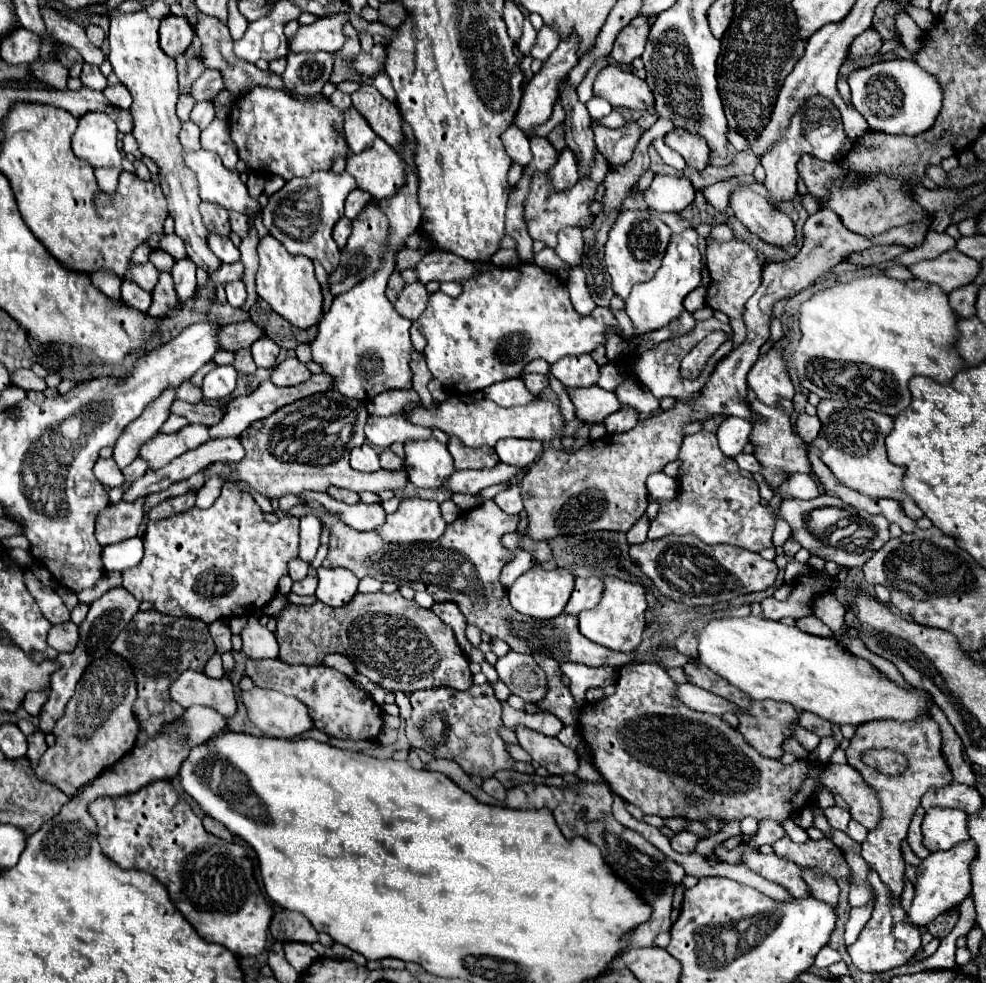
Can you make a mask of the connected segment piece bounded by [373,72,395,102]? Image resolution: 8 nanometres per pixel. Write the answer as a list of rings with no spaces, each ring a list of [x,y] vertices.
[[[381,72],[381,74],[377,74],[377,78],[373,78],[373,86],[387,98],[387,100],[391,100],[391,102],[395,102],[395,90],[393,90],[393,86],[391,86],[391,80],[389,80],[389,76],[385,74],[385,72]]]

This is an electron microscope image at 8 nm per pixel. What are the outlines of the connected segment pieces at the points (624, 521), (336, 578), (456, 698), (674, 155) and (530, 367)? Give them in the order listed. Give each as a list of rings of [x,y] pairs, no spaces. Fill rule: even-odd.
[[[687,398],[625,434],[603,436],[577,452],[545,450],[519,484],[529,518],[529,538],[547,542],[557,536],[595,530],[627,532],[645,514],[647,476],[661,472],[667,462],[677,458],[685,438],[683,430],[693,422],[693,414],[693,398]]]
[[[319,568],[319,586],[315,596],[329,604],[329,606],[343,606],[347,604],[355,592],[357,592],[357,584],[359,578],[347,570],[347,568]]]
[[[491,684],[471,686],[469,690],[463,692],[445,690],[443,686],[437,690],[421,690],[417,694],[411,694],[411,700],[413,700],[413,714],[407,720],[405,732],[413,748],[423,748],[431,752],[435,758],[455,760],[469,776],[481,776],[483,780],[491,778],[497,770],[515,768],[517,762],[509,756],[505,740],[499,736],[499,730],[503,728],[501,702],[495,698]],[[427,714],[439,716],[445,724],[439,744],[431,742],[425,734]]]
[[[661,138],[653,140],[653,148],[657,148],[657,152],[665,158],[665,162],[667,162],[669,166],[679,171],[685,170],[685,160],[683,157],[671,148],[667,148],[667,146],[663,144],[663,140],[661,140]]]
[[[536,359],[527,364],[523,369],[523,372],[519,375],[519,378],[523,378],[528,373],[540,373],[547,374],[550,370],[550,365],[543,359]]]

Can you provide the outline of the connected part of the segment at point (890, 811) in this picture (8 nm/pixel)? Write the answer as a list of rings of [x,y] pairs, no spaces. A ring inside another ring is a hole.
[[[921,714],[919,718],[915,718],[911,722],[903,722],[903,724],[897,720],[865,722],[865,724],[857,726],[857,732],[851,738],[851,746],[847,748],[847,762],[855,770],[861,772],[863,780],[867,782],[867,786],[871,786],[875,790],[877,800],[881,804],[881,820],[869,832],[867,840],[863,842],[861,856],[869,864],[869,868],[873,868],[881,876],[881,880],[889,886],[893,896],[899,898],[903,892],[903,876],[905,876],[905,860],[901,854],[901,842],[907,838],[907,828],[911,824],[911,816],[919,808],[921,796],[929,788],[943,788],[953,780],[951,770],[941,754],[941,730],[929,714]],[[881,748],[901,752],[909,762],[907,770],[899,776],[887,776],[883,772],[875,770],[873,766],[867,766],[861,760],[863,752],[881,750]]]

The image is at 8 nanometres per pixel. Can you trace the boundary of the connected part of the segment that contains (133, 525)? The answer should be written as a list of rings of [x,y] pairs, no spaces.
[[[143,500],[139,502],[117,502],[109,504],[97,516],[95,536],[101,546],[117,544],[127,538],[137,536],[139,524],[143,520]]]

